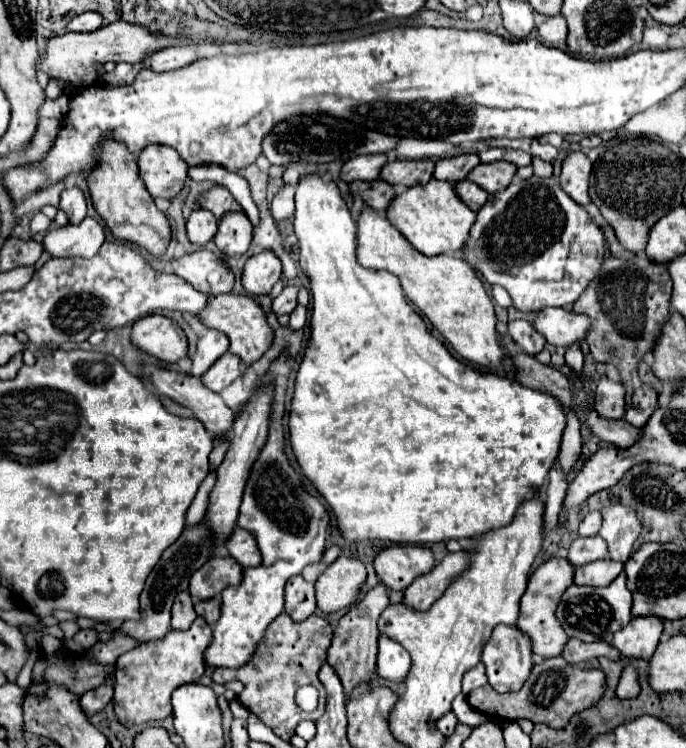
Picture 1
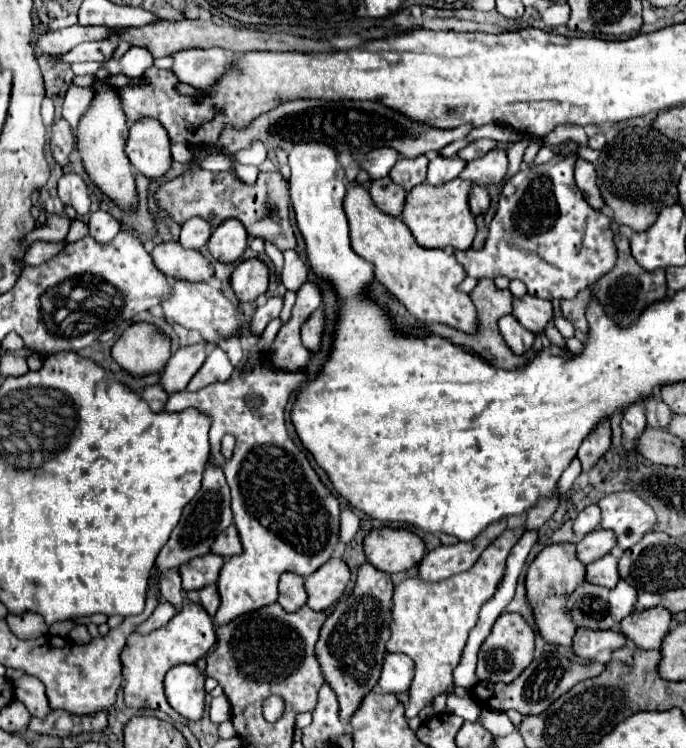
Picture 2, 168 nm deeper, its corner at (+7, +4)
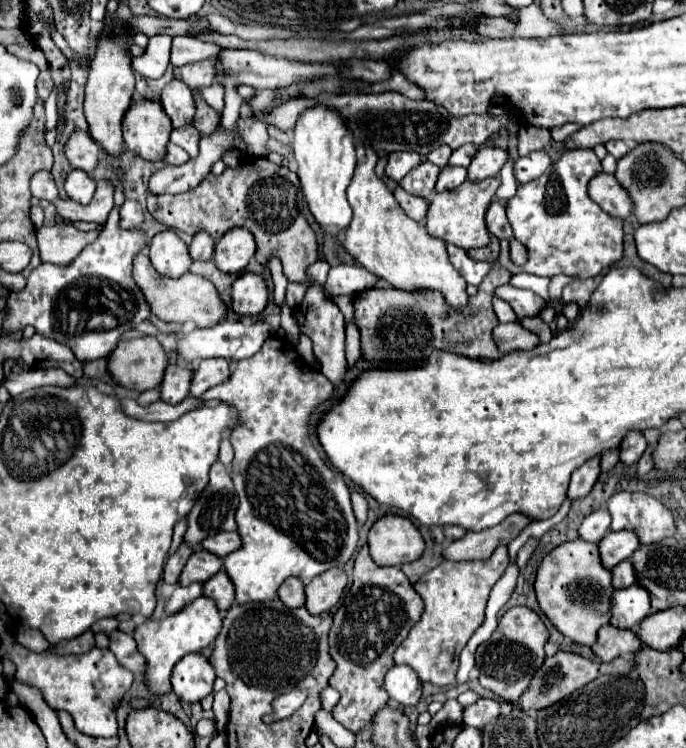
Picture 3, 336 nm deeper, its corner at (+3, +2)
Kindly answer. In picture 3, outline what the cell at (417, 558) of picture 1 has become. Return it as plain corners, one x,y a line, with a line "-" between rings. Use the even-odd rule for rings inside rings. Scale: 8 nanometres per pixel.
398,514
380,516
368,532
368,546
378,566
402,566
424,552
424,540
410,518

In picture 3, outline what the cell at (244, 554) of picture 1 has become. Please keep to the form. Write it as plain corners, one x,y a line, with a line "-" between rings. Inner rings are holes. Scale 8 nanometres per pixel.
218,532
216,536
206,538
204,542
200,542
200,546
202,546
204,550
208,550
208,552
220,556
220,558
228,556
228,554
230,554
232,550
236,550
240,544
242,544
242,542
240,542
238,532

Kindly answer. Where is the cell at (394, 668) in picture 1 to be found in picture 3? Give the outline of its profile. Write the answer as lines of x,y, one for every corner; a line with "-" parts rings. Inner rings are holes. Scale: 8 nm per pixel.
394,666
386,674
386,692
404,706
416,706
422,696
422,682
410,666

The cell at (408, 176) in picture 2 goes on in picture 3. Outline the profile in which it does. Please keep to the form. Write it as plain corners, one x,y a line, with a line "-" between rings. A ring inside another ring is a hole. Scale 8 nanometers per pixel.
422,162
420,166
412,168
412,170
400,180
400,186
402,186
408,194
414,194
414,196
432,200
432,198
436,196
434,184
436,184
438,174
440,174
440,168
438,168
438,166
434,166
434,164
430,164
430,162

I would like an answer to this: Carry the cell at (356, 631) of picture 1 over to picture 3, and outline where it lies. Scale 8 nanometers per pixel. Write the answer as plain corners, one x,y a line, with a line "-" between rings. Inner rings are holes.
362,546
354,560
352,586
344,604
334,614
334,626
330,630
330,656
338,664
330,686
340,692
340,702
334,706
332,716
346,730
358,732
372,724
374,714
388,704
384,674
392,668
394,650
420,620
422,610
424,602
406,574
400,568
378,566
368,554
368,546

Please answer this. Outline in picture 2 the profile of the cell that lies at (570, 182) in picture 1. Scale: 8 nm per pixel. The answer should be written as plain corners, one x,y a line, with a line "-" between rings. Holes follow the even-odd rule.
578,158
576,168
574,168
574,180
576,180
576,186
580,188
580,192
584,194
584,198
588,200
588,204
592,208
602,208
604,206
602,196
600,196
598,186
596,186
596,172
594,172
592,162

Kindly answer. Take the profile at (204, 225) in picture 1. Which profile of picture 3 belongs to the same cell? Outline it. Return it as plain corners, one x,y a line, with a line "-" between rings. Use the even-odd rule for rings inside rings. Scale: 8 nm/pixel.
206,232
196,234
190,244
192,260
210,260
212,254
214,254
214,240

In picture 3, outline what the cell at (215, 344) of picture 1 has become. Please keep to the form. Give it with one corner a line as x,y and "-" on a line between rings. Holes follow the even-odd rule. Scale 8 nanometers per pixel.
170,364
166,368
164,380
162,380
162,388
160,388
160,400
168,402
168,404
176,404
182,402
188,396
190,390
190,380
192,380
192,372
186,368
180,368
176,364

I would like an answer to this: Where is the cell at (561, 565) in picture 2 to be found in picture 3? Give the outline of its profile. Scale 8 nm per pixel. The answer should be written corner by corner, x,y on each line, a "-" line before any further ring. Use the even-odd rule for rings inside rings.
572,540
560,544
538,566
536,598
548,620
572,642
592,646
600,626
608,624
608,602
612,598
612,572
602,566
598,544

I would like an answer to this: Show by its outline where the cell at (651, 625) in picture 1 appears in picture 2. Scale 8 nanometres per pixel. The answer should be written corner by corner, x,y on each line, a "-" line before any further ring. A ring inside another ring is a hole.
650,608
632,612
620,622
620,632
644,650
658,650
664,634
670,630
670,612
666,608

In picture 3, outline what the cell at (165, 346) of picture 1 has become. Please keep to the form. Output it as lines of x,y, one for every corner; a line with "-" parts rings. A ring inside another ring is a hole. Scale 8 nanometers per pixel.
154,336
120,340
108,358
112,380
128,390
158,388
168,364
162,344

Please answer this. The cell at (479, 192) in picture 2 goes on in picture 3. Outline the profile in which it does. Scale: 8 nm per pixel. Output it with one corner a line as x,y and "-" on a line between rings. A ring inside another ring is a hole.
492,202
488,212
486,212
486,224
488,224
488,230
492,236
496,236
498,240
512,240
512,228
510,228
510,222
506,218
506,210
500,202

